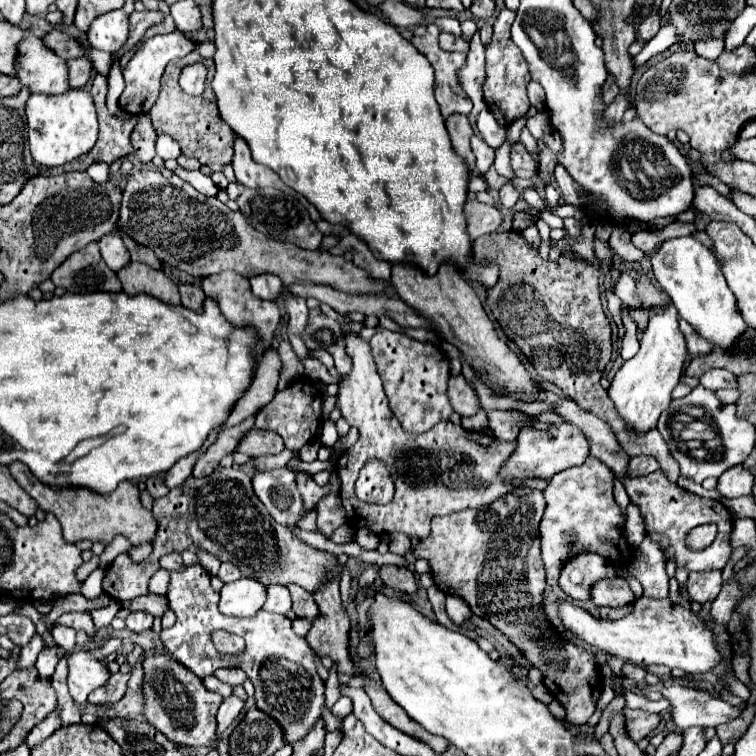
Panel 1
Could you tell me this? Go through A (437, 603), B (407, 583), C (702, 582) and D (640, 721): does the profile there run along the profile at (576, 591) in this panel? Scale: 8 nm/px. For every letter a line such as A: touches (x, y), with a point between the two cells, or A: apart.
A: apart
B: apart
C: apart
D: apart

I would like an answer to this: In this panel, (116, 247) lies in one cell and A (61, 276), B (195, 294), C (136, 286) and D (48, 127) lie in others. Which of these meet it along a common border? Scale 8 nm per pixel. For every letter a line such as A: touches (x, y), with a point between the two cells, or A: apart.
A: touches (103, 258)
B: apart
C: touches (123, 267)
D: apart

